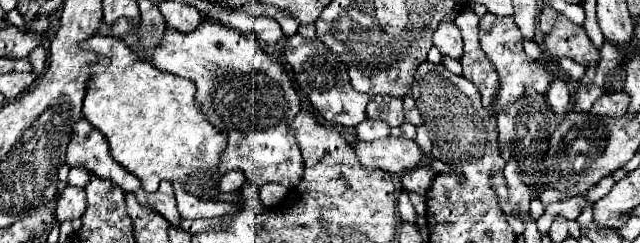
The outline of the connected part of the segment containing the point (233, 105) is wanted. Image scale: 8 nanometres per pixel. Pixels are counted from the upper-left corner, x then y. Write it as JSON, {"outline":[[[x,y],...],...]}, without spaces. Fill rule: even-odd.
{"outline":[[[117,20],[111,26],[101,22],[97,32],[123,40],[133,54],[151,60],[155,68],[185,76],[197,84],[195,100],[201,112],[215,130],[227,134],[227,148],[221,152],[215,178],[221,178],[229,170],[243,170],[245,178],[257,186],[275,182],[295,188],[295,184],[299,184],[303,176],[303,156],[295,134],[291,132],[291,122],[295,120],[301,102],[283,66],[279,66],[255,38],[251,40],[251,36],[247,38],[233,28],[213,22],[201,22],[189,34],[167,26],[161,42],[153,48],[147,48],[141,42],[141,24],[135,26],[129,20]]]}

